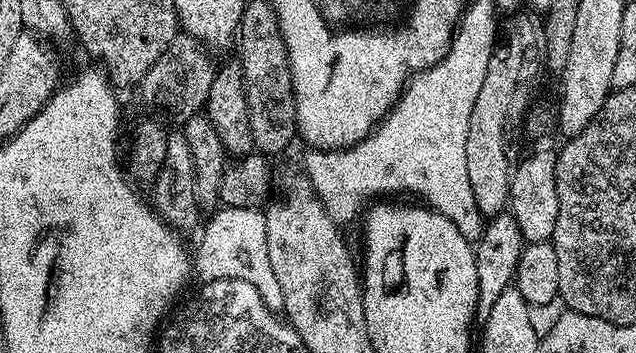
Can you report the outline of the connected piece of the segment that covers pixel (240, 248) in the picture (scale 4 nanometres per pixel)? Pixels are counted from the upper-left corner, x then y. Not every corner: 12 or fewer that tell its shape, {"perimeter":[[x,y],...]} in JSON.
{"perimeter":[[220,207],[194,253],[201,282],[248,281],[283,310],[256,207]]}

